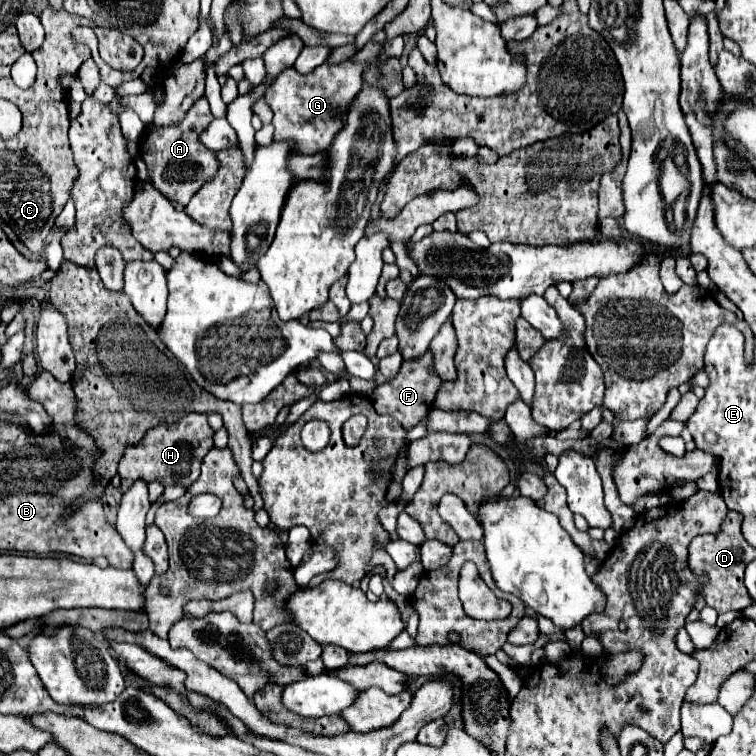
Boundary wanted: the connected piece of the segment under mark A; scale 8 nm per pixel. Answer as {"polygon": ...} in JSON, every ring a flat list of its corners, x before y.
{"polygon":[[203,95,193,103,193,107,187,111,187,115,181,119,181,123,173,123,167,127,157,127,155,123,151,123,145,127,143,145,149,147,149,153,141,153,141,159,147,165,151,183,165,197,171,197,173,201,181,203,183,207,201,189,203,181,209,181,219,171,219,159,217,159,215,151,207,149,199,139,201,133,209,127,209,123,213,119,215,117,209,109,209,101]]}

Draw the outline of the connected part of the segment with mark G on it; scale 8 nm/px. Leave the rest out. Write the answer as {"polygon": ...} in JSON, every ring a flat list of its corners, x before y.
{"polygon":[[349,61,341,65,323,63,307,75,301,75,295,69,285,69,265,93,265,101,275,113,273,139,291,139,297,147,297,155,315,155,319,151,325,151,325,147,329,147,333,135,337,133,337,127,341,127,349,103,361,89,363,69,365,67,361,67,361,63]]}

